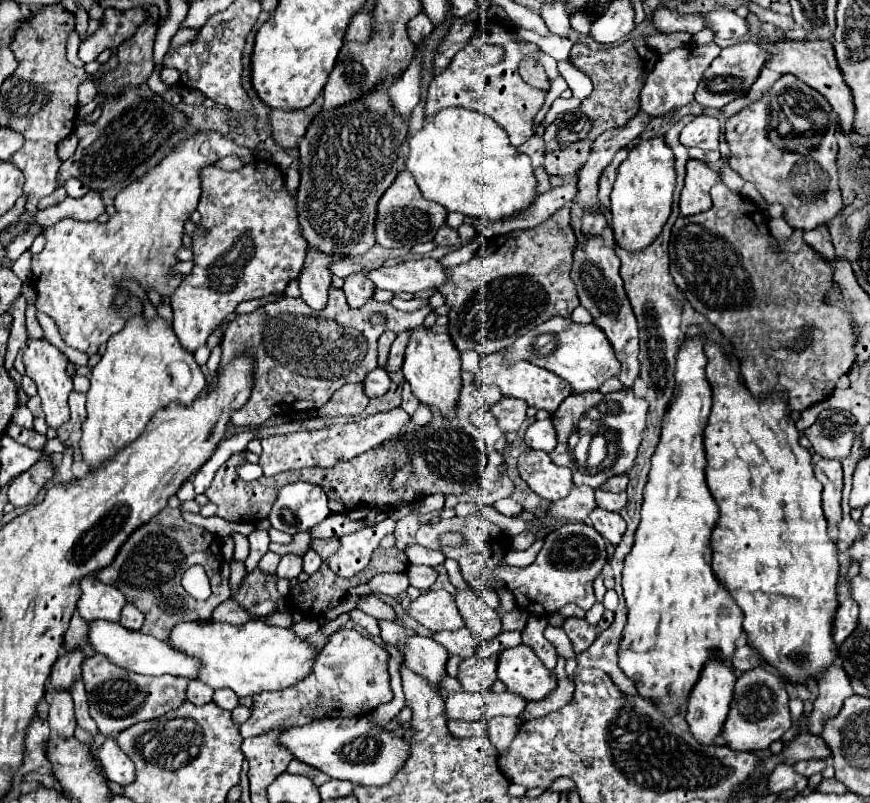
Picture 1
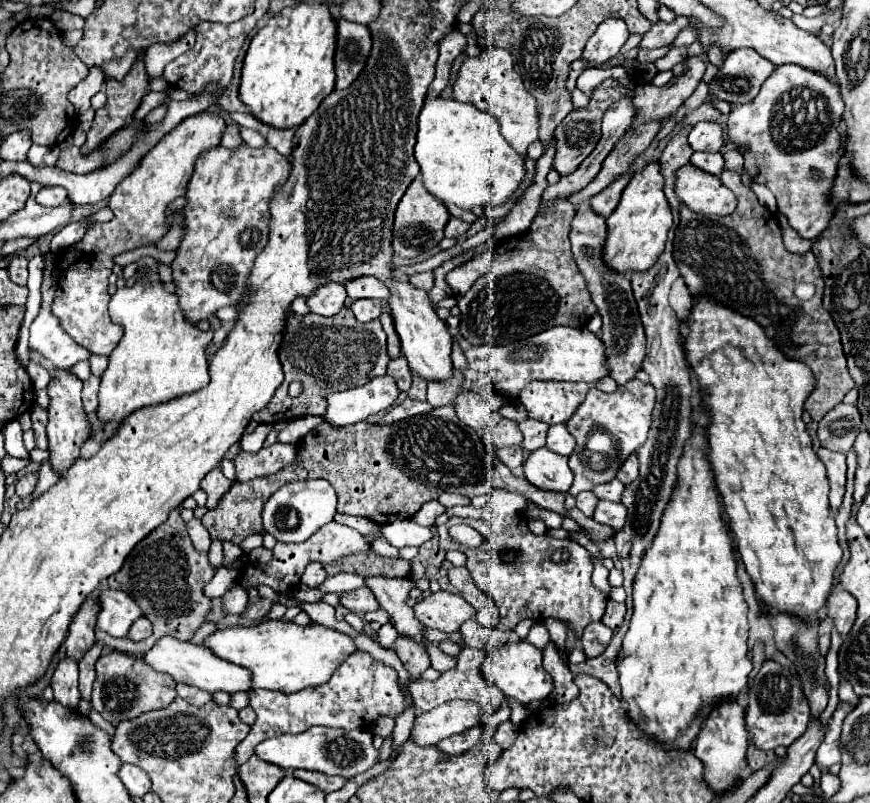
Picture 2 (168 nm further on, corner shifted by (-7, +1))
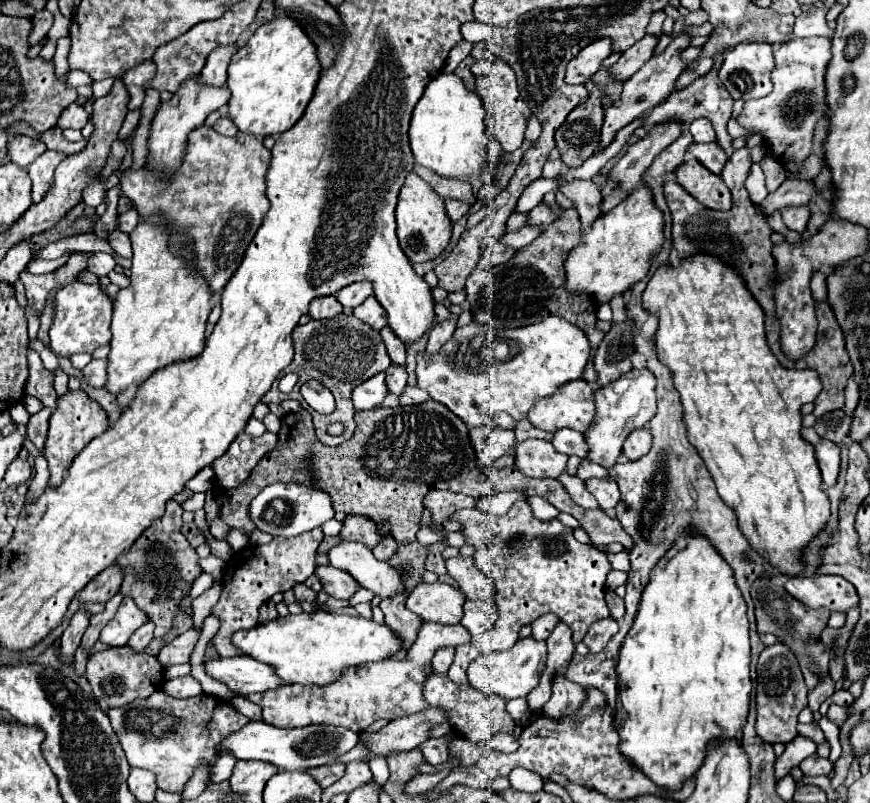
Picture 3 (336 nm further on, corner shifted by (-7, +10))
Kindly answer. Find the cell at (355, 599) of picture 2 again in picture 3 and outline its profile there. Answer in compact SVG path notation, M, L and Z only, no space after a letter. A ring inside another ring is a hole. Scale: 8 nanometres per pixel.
M316 566L314 574L322 582L324 592L334 596L334 598L348 600L360 588L358 582L348 572L342 572L342 570L334 568L334 566Z

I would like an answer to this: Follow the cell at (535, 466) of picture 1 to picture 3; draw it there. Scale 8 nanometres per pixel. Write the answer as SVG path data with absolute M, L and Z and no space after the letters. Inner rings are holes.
M524 440L516 444L516 468L530 478L558 478L566 470L568 456L556 452L546 440Z

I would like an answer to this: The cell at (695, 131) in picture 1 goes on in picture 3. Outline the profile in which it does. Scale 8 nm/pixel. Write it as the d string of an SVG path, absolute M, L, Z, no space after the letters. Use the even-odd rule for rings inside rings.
M706 118L692 120L688 130L694 136L694 142L714 142L716 140L716 132L714 132L710 120L706 120Z

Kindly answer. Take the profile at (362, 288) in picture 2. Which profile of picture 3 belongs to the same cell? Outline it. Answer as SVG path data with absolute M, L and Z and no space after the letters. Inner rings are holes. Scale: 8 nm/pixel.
M358 282L358 284L350 284L346 288L342 288L338 294L334 294L336 300L344 306L344 308L356 308L360 306L368 296L372 296L372 288L366 282Z

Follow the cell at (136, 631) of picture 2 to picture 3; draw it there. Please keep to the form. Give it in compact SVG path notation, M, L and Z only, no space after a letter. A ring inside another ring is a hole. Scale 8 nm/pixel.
M152 622L144 624L142 628L138 628L138 630L132 634L128 646L130 646L134 652L144 652L146 646L150 644L150 640L152 640L152 632L154 632L154 624L152 624Z

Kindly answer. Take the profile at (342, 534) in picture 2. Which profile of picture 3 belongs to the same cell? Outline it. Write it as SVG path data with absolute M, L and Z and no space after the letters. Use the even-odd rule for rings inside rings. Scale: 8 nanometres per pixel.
M310 530L304 534L298 534L294 538L272 538L270 544L264 546L246 546L242 552L234 552L234 556L228 562L222 594L212 608L212 616L220 620L220 628L212 638L212 646L218 652L218 656L242 656L242 652L232 644L232 634L238 630L250 630L260 624L258 610L264 602L270 600L276 592L286 592L294 588L296 584L302 584L306 580L306 574L312 574L316 568L314 556L318 550L318 544L322 542L322 530Z

